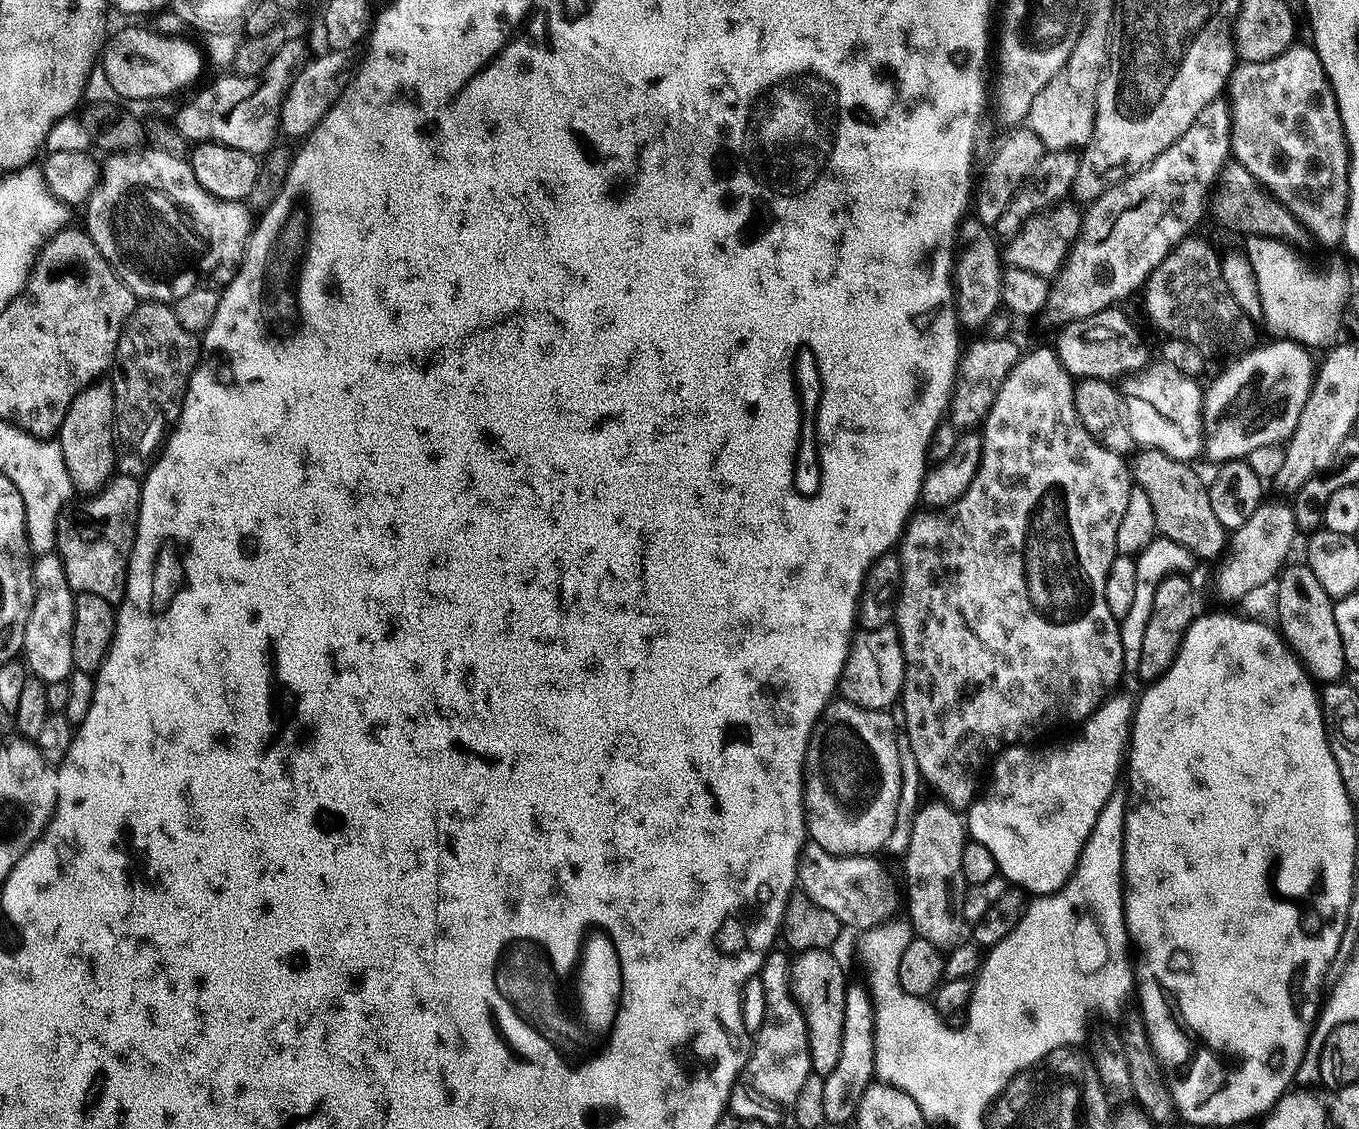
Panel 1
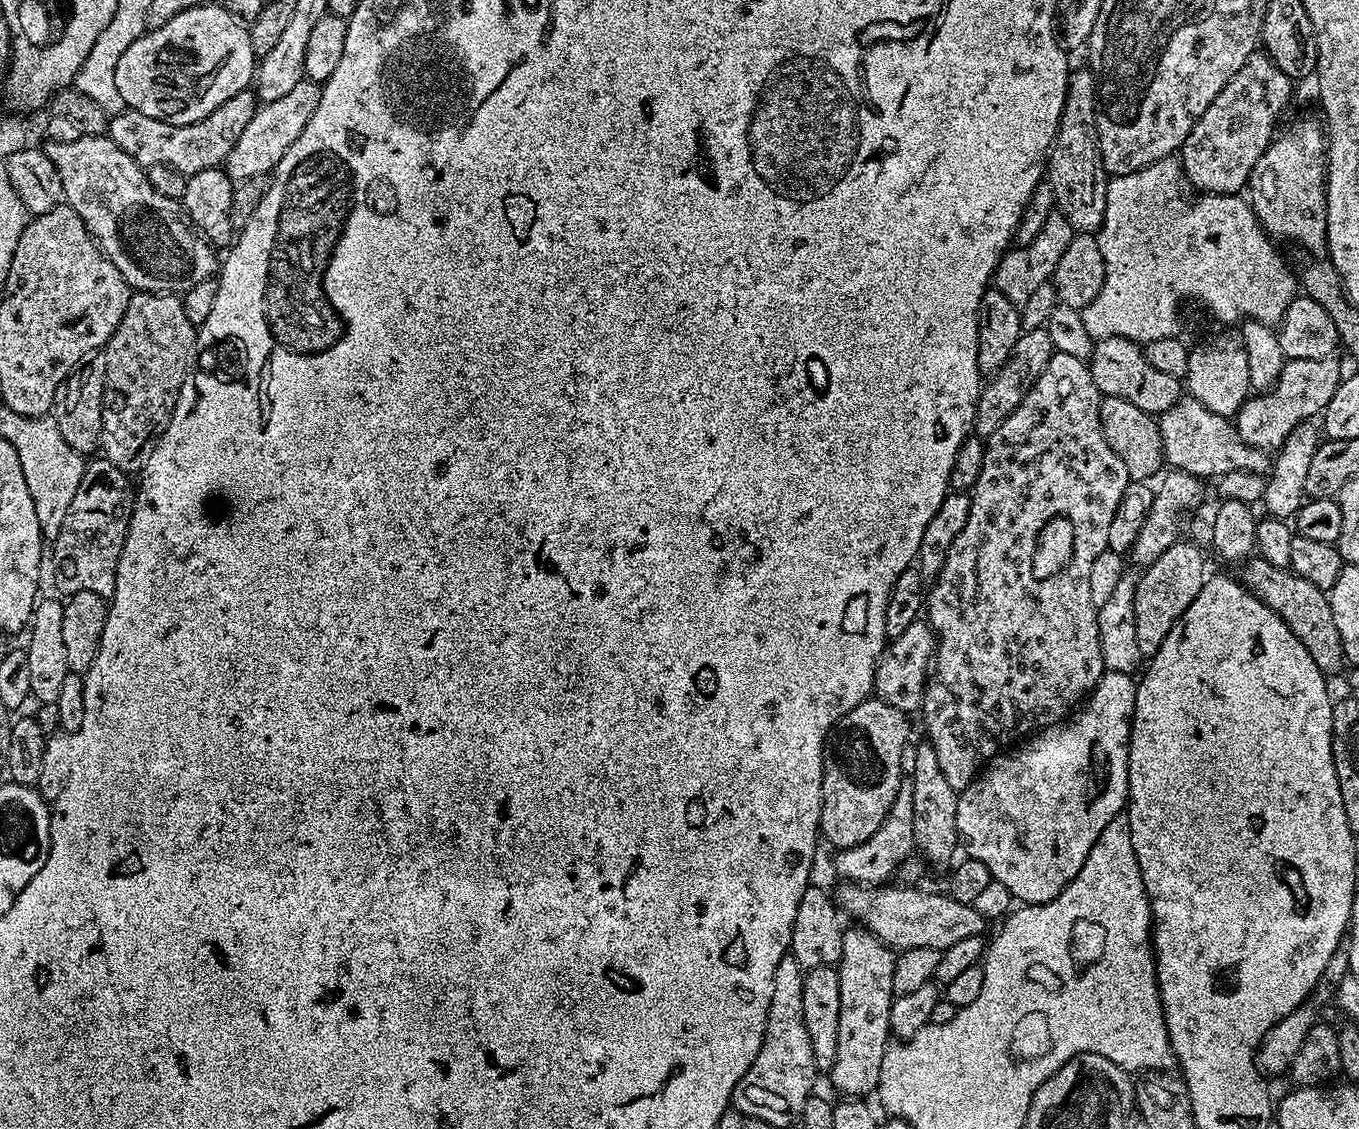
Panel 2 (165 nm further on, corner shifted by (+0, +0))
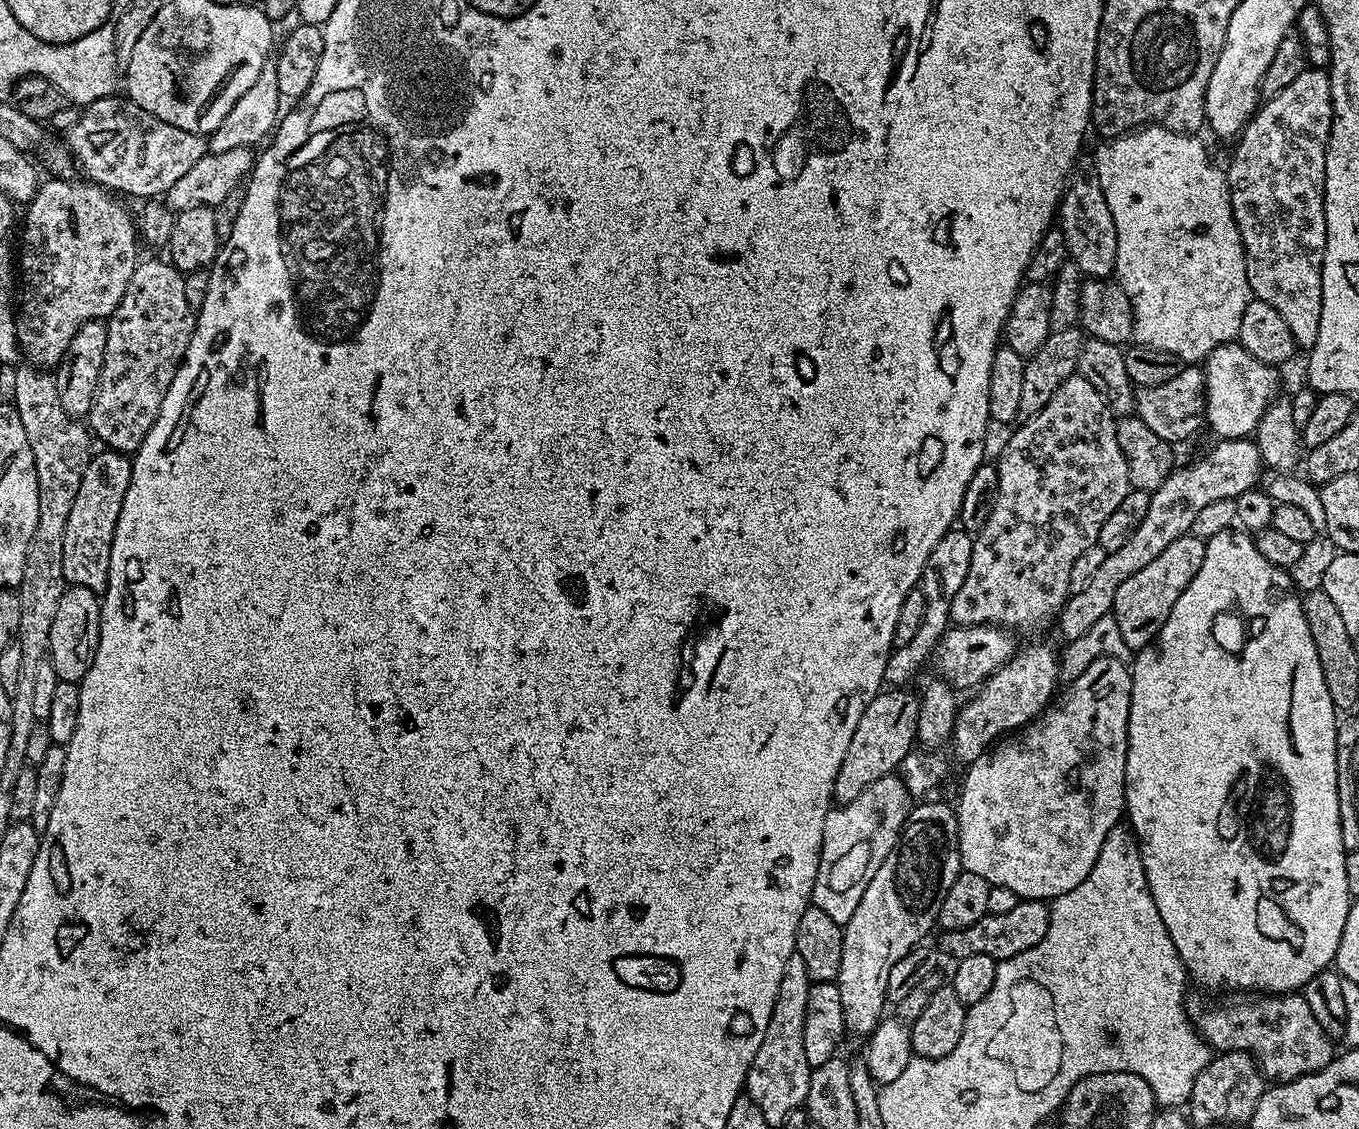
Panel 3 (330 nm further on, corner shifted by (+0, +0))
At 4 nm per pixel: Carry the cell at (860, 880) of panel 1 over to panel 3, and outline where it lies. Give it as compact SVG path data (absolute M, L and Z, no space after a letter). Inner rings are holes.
M1021 900L1018 906L1014 906L1014 910L1009 910L1006 914L983 916L974 922L974 926L962 930L941 931L938 948L943 955L945 952L956 960L970 958L970 954L987 954L999 962L1014 958L1014 954L1022 954L1022 950L1030 950L1030 946L1038 946L1038 942L1046 938L1046 930L1050 930L1049 905L1042 900Z

